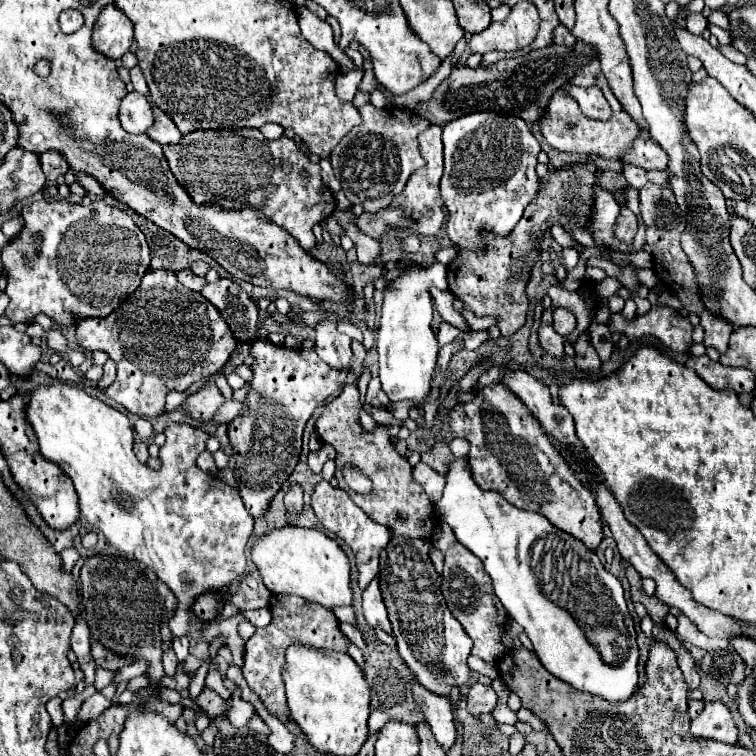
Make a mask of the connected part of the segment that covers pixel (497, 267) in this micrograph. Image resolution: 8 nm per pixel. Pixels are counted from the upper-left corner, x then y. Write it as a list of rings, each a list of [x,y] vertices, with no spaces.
[[[594,162],[588,164],[568,164],[554,170],[546,182],[540,182],[540,192],[532,204],[524,210],[524,216],[516,224],[508,238],[488,240],[488,250],[484,252],[458,252],[458,258],[448,266],[448,290],[472,308],[476,316],[496,316],[502,336],[512,336],[524,326],[530,300],[526,296],[526,284],[532,274],[532,266],[538,262],[542,252],[540,242],[546,232],[554,226],[570,226],[586,232],[590,230],[592,218],[592,192],[596,192],[596,172]]]

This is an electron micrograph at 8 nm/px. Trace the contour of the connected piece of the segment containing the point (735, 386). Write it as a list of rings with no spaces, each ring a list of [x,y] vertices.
[[[690,356],[686,368],[692,368],[706,384],[710,384],[716,390],[732,388],[738,394],[754,390],[754,372],[746,368],[722,366],[720,362],[712,362],[708,356],[700,356],[700,358]]]

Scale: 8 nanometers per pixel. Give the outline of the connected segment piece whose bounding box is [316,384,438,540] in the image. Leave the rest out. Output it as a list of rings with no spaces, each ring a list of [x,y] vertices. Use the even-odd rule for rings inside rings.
[[[346,384],[342,388],[342,392],[326,406],[322,416],[316,420],[316,432],[318,432],[320,440],[334,446],[338,452],[338,456],[334,458],[334,462],[336,462],[334,476],[338,480],[338,486],[342,490],[346,490],[348,496],[354,500],[354,504],[358,504],[374,522],[384,524],[392,536],[430,540],[438,526],[438,520],[434,514],[434,504],[428,500],[424,488],[420,484],[416,484],[416,480],[412,478],[412,466],[408,464],[408,460],[394,450],[394,444],[388,436],[388,428],[384,424],[380,424],[374,430],[362,428],[358,412],[360,412],[358,388],[356,388],[356,384]],[[344,462],[354,464],[360,472],[364,472],[372,480],[374,488],[370,494],[362,496],[362,494],[352,492],[346,486],[346,482],[340,474],[340,464],[344,464]]]

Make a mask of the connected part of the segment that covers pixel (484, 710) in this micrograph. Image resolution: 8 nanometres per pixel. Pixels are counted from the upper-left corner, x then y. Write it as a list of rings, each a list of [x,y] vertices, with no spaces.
[[[480,682],[470,686],[470,692],[466,696],[468,700],[468,712],[472,716],[476,714],[490,714],[496,706],[496,692],[490,686],[484,686]]]

